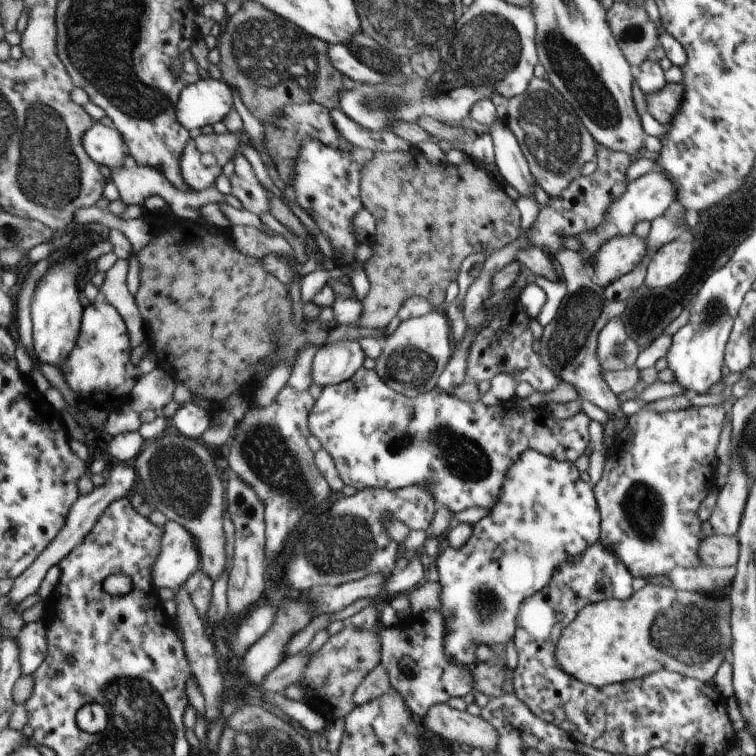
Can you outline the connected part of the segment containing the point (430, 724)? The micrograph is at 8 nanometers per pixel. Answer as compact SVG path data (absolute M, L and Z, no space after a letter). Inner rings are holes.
M439 703L430 706L425 718L420 720L426 726L426 730L438 737L441 741L451 743L457 747L464 744L465 749L480 748L485 755L496 752L499 742L499 734L491 723L488 723L481 715L474 716L466 711L455 710L447 703Z

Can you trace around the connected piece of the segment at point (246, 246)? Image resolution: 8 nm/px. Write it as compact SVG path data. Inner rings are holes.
M234 225L231 227L235 246L248 257L262 259L266 254L289 255L292 248L281 235L268 237L254 225Z

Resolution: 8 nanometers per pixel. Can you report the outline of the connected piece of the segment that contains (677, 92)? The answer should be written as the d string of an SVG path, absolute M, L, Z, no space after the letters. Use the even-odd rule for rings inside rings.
M666 83L663 90L645 95L647 112L660 125L670 125L682 101L682 84Z

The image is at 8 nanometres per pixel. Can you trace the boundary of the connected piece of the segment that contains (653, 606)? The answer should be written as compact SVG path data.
M646 582L642 588L631 593L629 598L605 599L585 606L562 630L554 648L554 658L568 675L594 687L647 677L659 669L675 671L685 677L707 682L723 662L723 656L728 652L732 641L730 610L728 590L723 595L706 595Z

